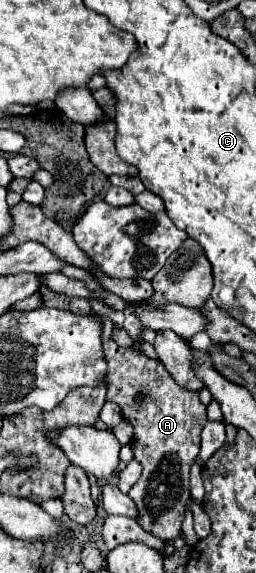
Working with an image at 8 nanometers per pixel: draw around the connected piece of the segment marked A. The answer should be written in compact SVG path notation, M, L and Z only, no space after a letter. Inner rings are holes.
M103 317L103 349L109 363L107 401L123 409L123 417L133 425L135 459L143 463L141 479L131 487L129 497L139 507L137 523L163 541L173 541L181 533L185 503L189 501L189 467L201 449L201 429L207 423L205 405L195 391L175 383L161 361L139 355L133 349L119 347L111 337L113 321ZM143 393L145 401L135 405L135 395Z

